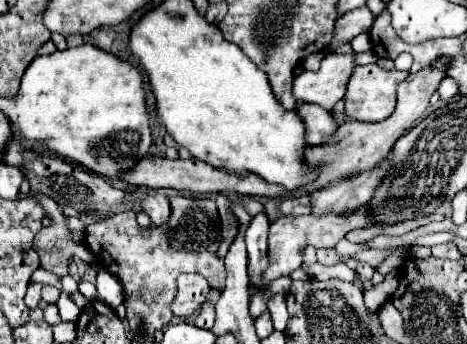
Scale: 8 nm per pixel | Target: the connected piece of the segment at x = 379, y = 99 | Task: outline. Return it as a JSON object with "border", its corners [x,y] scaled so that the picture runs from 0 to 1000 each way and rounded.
{"border":[[[805,183],[758,195],[737,276],[741,334],[797,358],[835,340],[848,305],[848,253],[869,224],[869,206],[822,206]]]}

